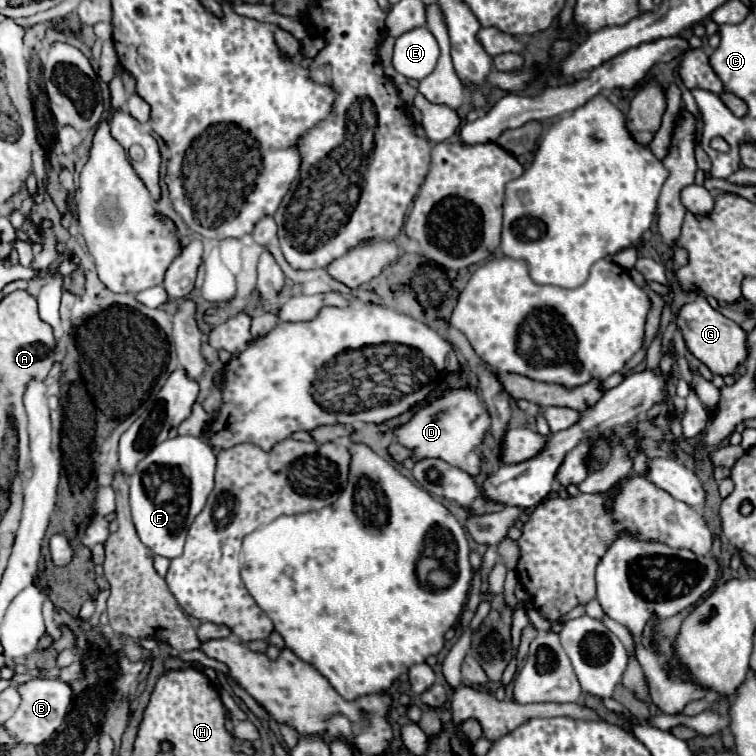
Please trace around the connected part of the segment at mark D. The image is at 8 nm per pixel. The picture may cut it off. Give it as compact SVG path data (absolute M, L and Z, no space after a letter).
M453 390L451 392L453 404L427 404L421 408L407 424L397 428L397 440L411 448L417 458L441 458L471 476L479 474L481 458L479 458L479 444L491 424L487 410L481 406L479 392L467 390Z

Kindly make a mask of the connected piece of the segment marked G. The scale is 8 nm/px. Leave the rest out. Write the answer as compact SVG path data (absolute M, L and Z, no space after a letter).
M699 294L693 302L683 304L677 312L677 328L683 334L687 350L701 360L713 374L735 374L737 366L747 358L747 334L741 330L739 324L725 318L719 310L711 308L703 294Z

